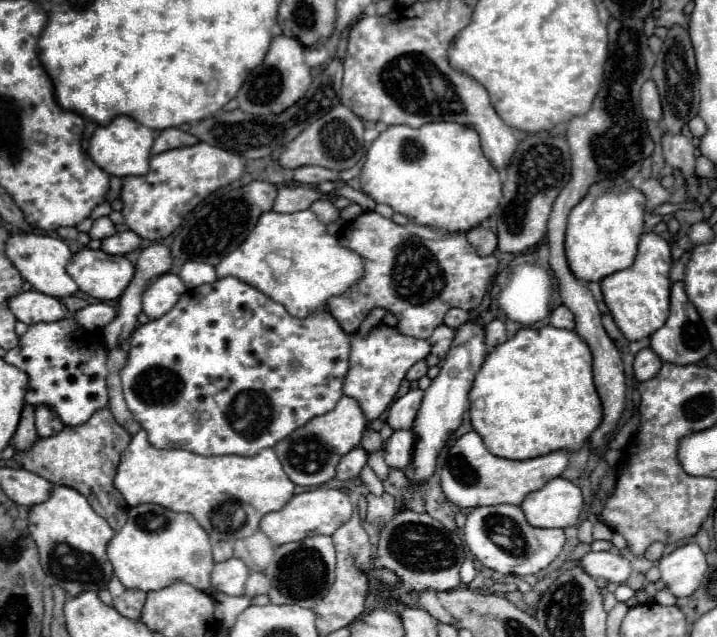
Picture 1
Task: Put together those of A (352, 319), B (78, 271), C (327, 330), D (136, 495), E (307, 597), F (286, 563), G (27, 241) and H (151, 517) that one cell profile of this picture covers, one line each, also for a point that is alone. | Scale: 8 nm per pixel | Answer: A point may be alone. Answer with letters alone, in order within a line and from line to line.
A
B
C
D
E F
G
H

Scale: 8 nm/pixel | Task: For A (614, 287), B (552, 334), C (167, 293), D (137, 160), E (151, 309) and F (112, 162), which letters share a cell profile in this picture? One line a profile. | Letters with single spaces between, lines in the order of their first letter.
A
B
C E
D F

